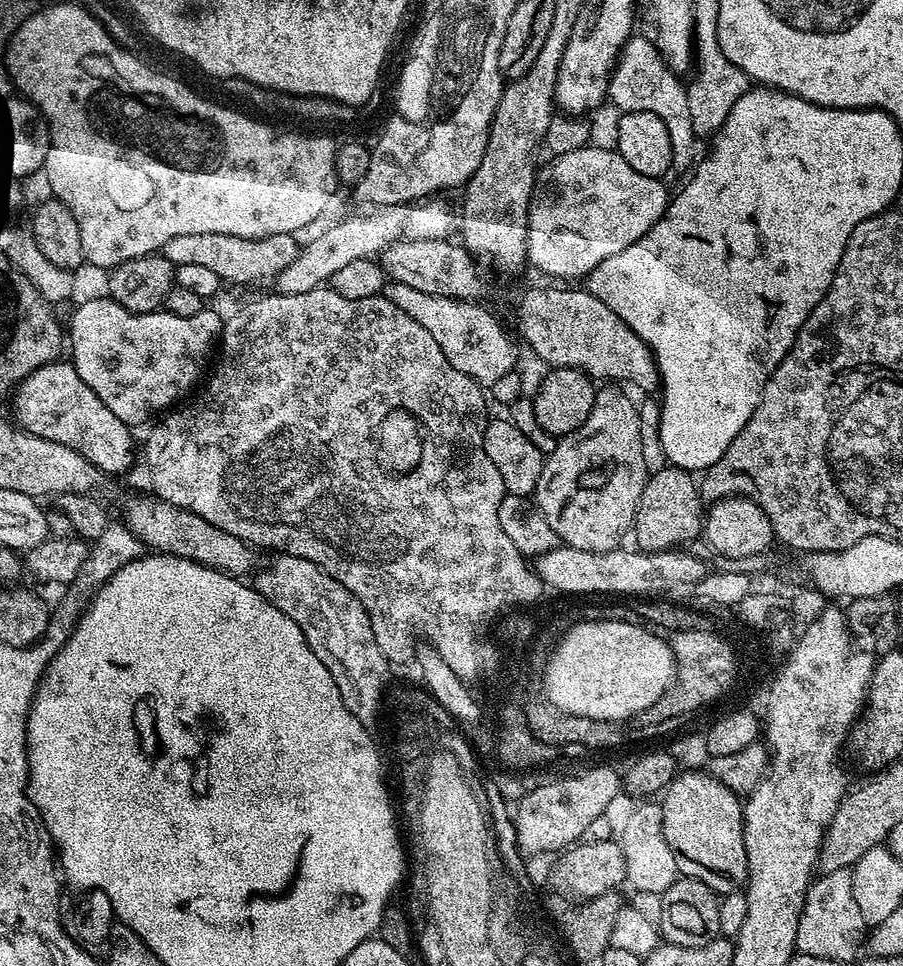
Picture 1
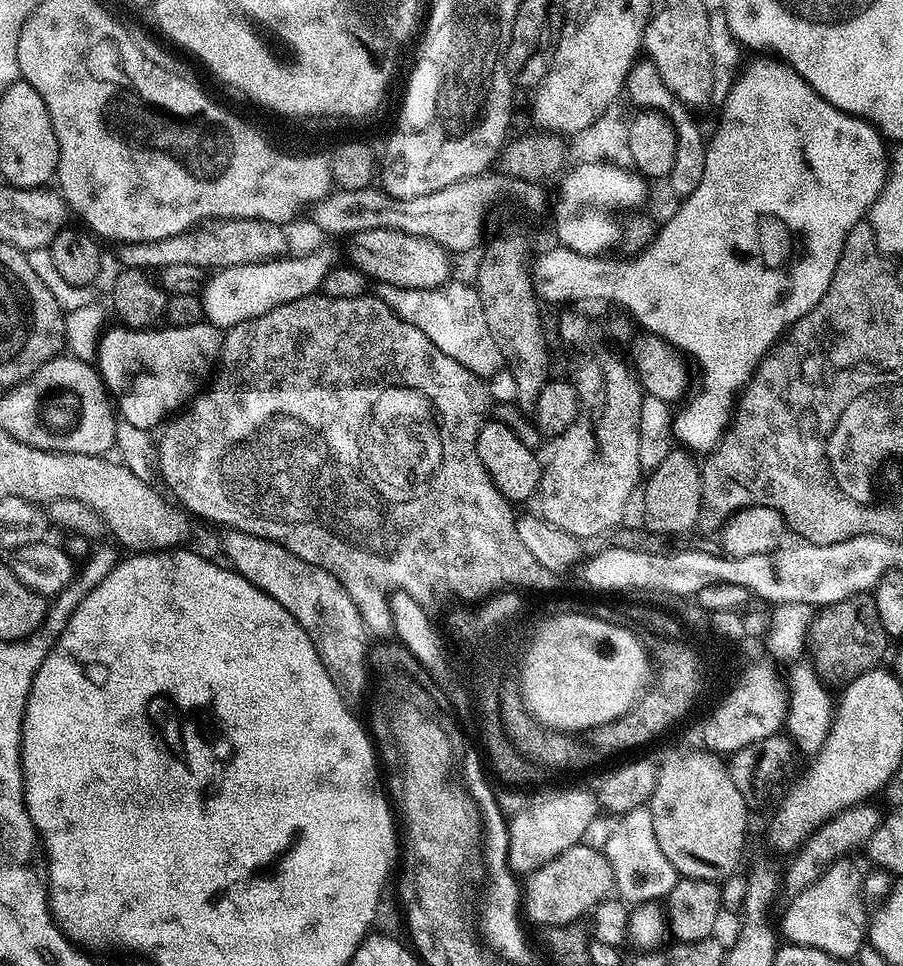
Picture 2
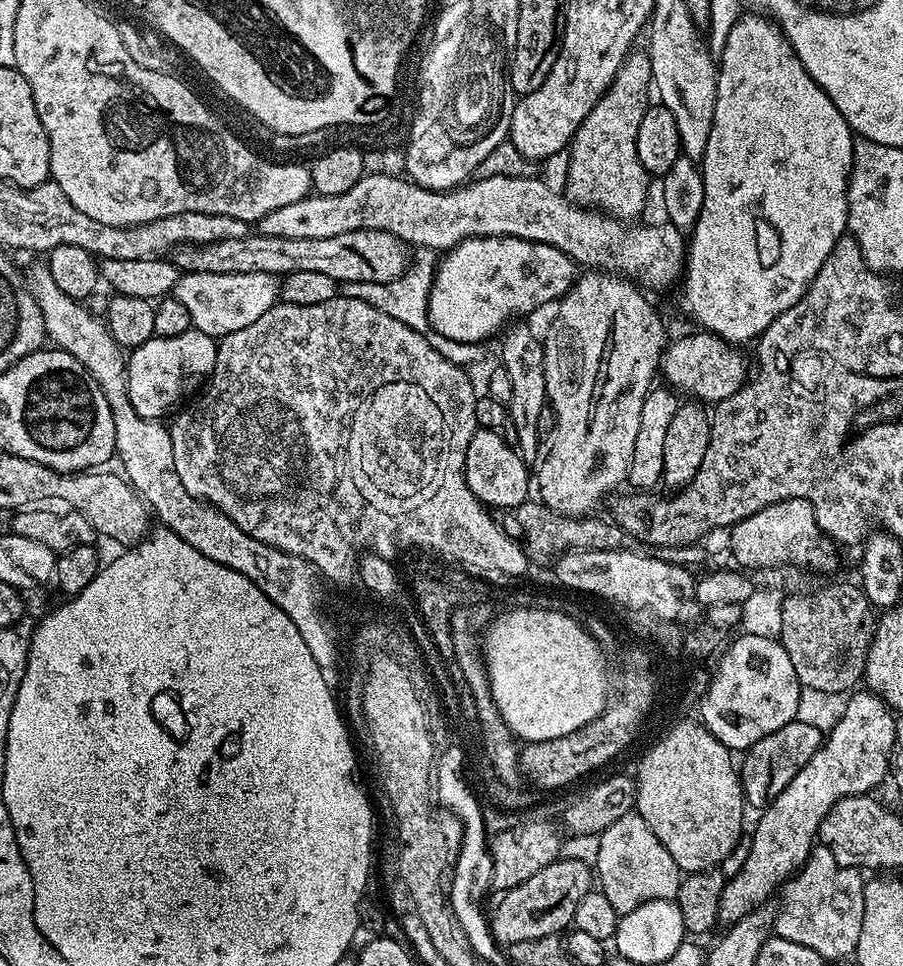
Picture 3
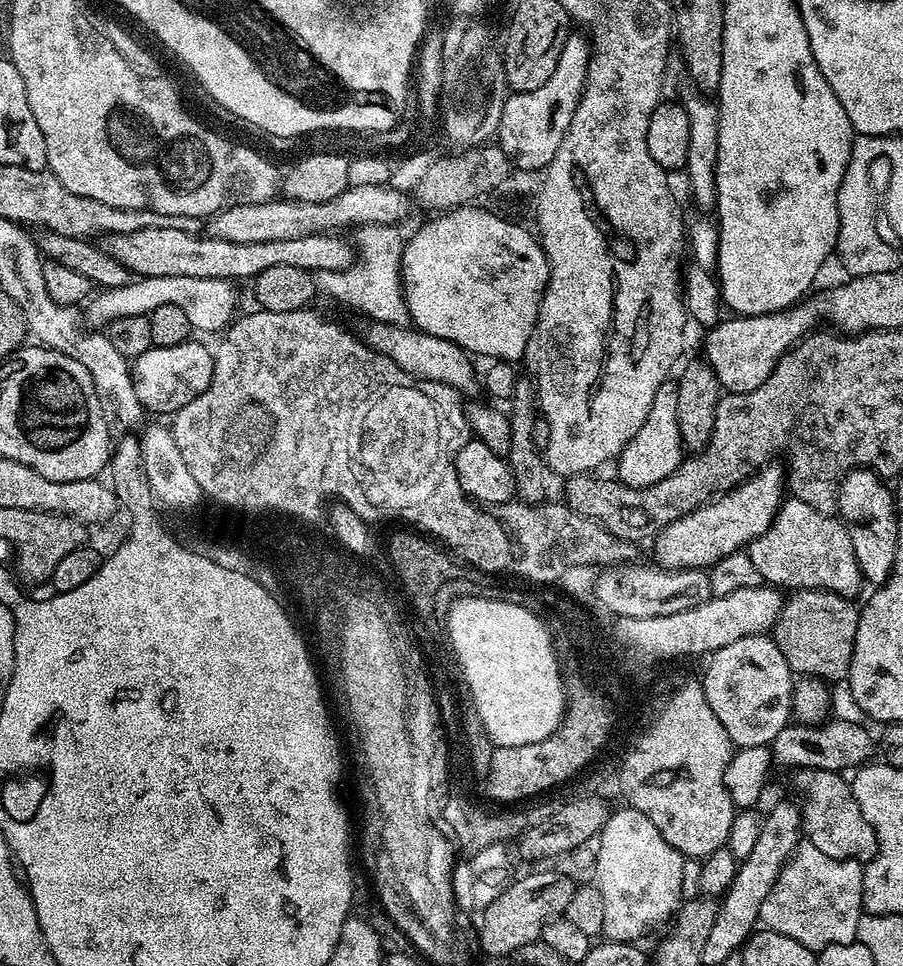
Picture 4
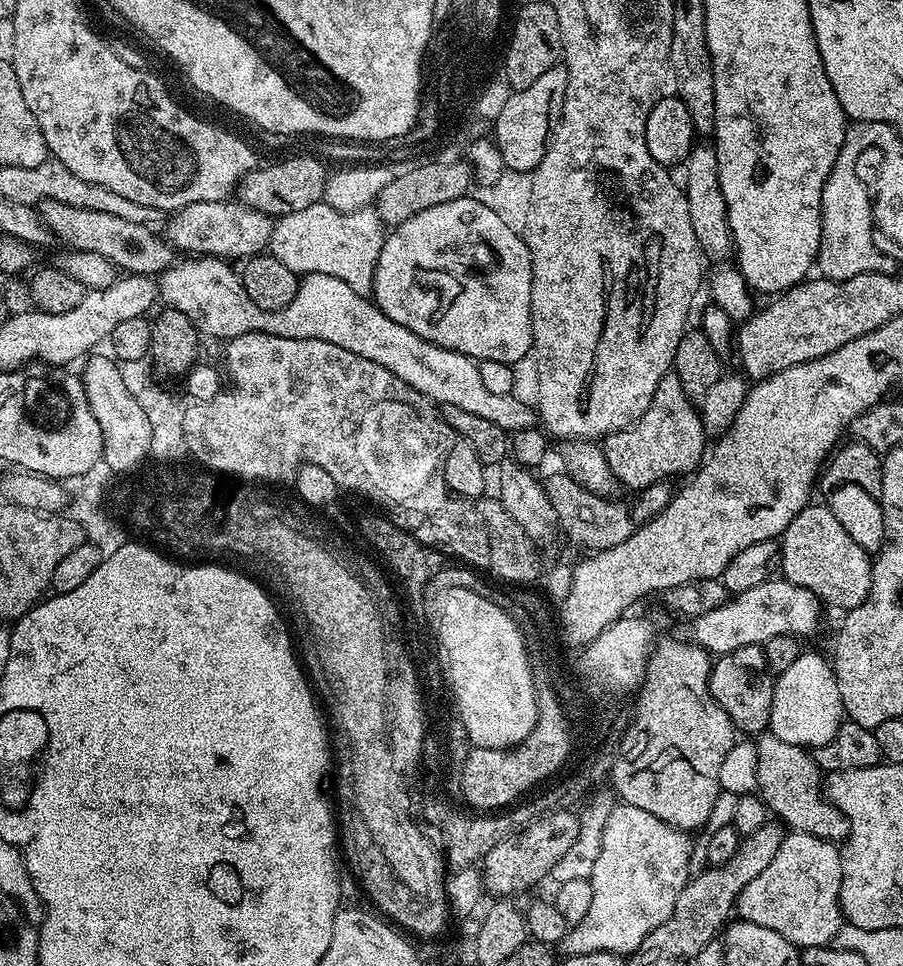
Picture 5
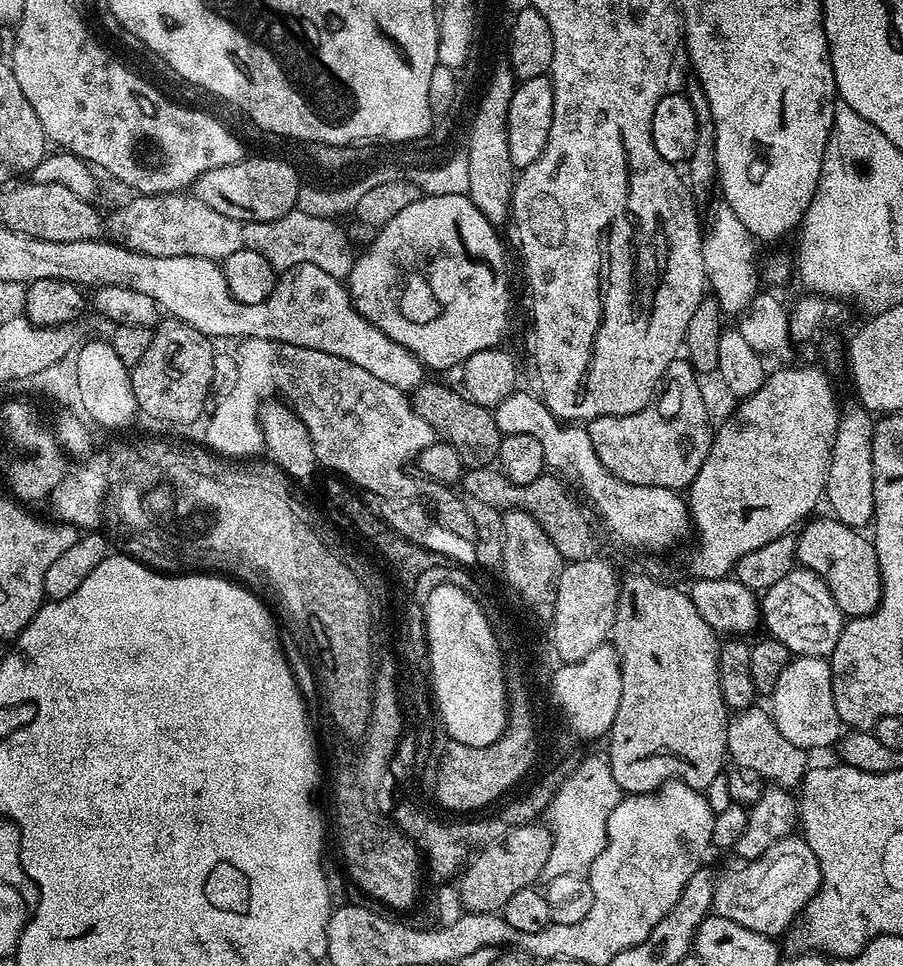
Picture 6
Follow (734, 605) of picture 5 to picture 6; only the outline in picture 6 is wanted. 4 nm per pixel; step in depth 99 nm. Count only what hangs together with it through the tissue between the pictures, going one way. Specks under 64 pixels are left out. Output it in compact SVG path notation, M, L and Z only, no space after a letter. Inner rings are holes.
M799 566L793 568L786 578L762 593L759 602L763 631L786 646L793 657L831 657L834 646L838 646L838 634L842 634L846 617L838 610L834 594L830 594L817 572Z

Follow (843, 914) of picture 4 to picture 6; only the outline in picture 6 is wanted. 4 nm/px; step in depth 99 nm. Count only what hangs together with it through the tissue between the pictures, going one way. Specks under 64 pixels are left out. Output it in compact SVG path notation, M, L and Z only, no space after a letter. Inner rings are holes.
M800 834L782 838L782 842L774 842L774 846L766 850L766 854L739 866L741 868L732 868L718 876L712 899L712 912L722 918L730 918L730 922L738 922L738 926L746 926L746 930L758 930L758 934L773 938L783 937L810 903L812 895L820 889L820 863L814 850L810 850L810 846Z

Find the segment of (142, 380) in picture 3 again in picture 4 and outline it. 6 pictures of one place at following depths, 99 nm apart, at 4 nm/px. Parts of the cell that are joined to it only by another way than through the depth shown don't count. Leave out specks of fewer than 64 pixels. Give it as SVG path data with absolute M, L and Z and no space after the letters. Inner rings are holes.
M189 338L183 344L153 347L134 361L132 381L140 399L140 405L149 413L168 412L174 414L182 406L194 402L210 386L214 370L214 352L211 347Z

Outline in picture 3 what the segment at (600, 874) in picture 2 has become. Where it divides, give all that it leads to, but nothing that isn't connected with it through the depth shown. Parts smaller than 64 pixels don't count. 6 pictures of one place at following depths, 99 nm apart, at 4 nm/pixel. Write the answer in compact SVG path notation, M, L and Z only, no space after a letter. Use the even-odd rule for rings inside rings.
M556 860L546 866L546 870L538 870L534 878L526 878L526 882L499 897L496 909L490 912L494 939L499 945L507 946L514 942L527 942L530 938L546 938L563 933L572 924L578 902L582 902L582 898L586 898L593 888L594 872L589 865L577 860Z

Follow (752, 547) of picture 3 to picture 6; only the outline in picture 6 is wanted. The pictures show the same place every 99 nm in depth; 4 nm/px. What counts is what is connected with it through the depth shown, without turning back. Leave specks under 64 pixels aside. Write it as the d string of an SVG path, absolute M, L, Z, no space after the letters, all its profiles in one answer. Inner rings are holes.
M809 519L796 536L799 567L809 568L823 578L830 594L834 594L838 610L845 617L870 614L880 604L880 571L875 543L869 537L867 540L863 531L846 526L841 520L816 519Z

